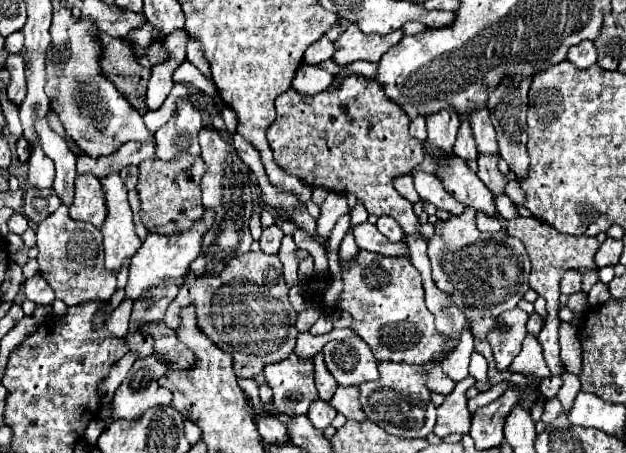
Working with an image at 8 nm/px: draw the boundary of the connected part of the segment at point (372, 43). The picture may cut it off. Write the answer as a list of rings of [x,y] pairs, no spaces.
[[[350,24],[346,32],[334,42],[336,54],[334,60],[344,66],[354,60],[368,60],[378,62],[392,46],[396,46],[402,38],[402,30],[394,30],[386,36],[380,34],[364,34],[356,24]]]

